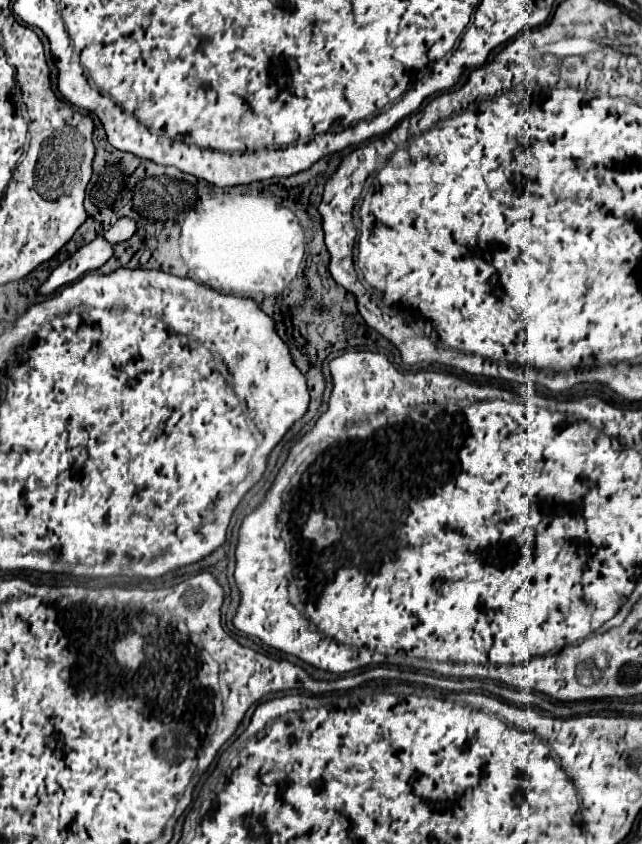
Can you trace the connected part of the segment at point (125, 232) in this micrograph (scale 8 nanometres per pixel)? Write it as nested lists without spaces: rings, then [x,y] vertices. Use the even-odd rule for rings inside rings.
[[[119,218],[119,220],[103,234],[103,238],[105,238],[107,242],[111,242],[113,246],[117,246],[117,244],[121,244],[121,242],[127,242],[133,234],[135,234],[135,220],[131,220],[131,218]]]

